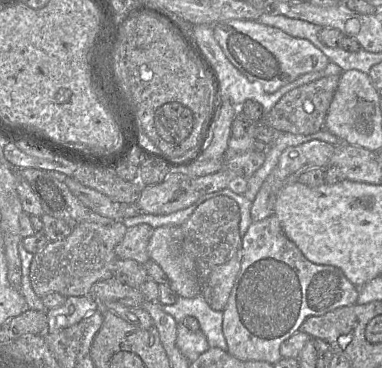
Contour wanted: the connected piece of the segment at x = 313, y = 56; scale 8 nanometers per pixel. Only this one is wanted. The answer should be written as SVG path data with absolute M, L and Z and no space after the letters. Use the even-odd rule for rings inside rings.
M231 19L212 25L213 35L228 60L250 81L261 84L264 91L274 93L300 76L326 68L330 60L310 41L295 38L280 29L266 26L255 20Z

